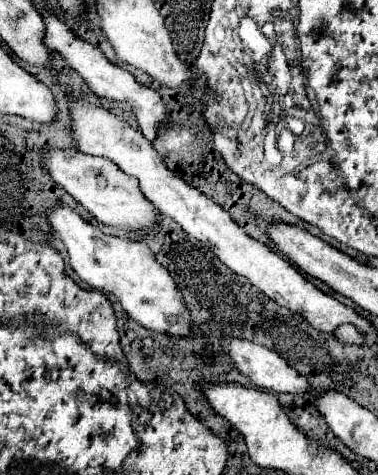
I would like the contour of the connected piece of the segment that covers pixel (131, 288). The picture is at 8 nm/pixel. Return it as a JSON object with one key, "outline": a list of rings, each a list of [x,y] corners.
{"outline":[[[65,205],[47,209],[47,221],[65,243],[71,267],[81,281],[85,281],[93,289],[99,289],[119,299],[129,317],[135,319],[145,329],[177,337],[185,337],[191,333],[191,329],[185,329],[189,315],[181,299],[181,293],[175,291],[173,277],[167,273],[163,265],[155,261],[153,253],[143,243],[105,235],[97,227],[87,223],[79,213],[75,213]]]}

